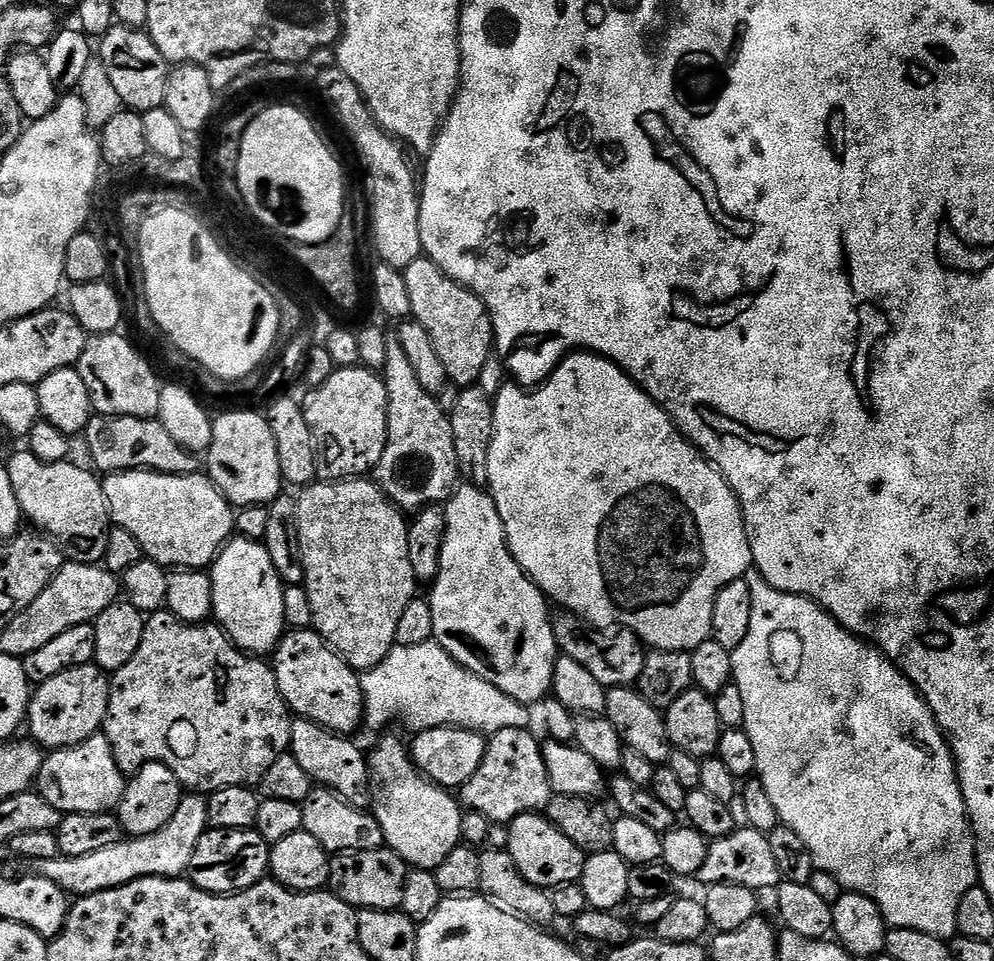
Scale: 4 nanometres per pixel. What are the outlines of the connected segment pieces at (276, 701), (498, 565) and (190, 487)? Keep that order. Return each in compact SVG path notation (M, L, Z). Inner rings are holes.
M161 610L151 613L145 619L142 642L138 645L138 651L134 653L134 658L130 658L130 662L126 662L126 666L111 673L108 685L108 709L102 735L110 742L114 762L118 762L121 772L135 774L139 768L147 764L165 764L170 766L170 770L174 770L174 774L180 779L180 783L185 789L195 790L200 794L211 794L230 786L252 788L259 785L266 770L270 770L270 766L274 766L274 762L278 762L278 758L291 749L293 719L293 713L278 690L276 669L267 659L244 652L224 633L223 628L215 623L187 624L179 620L173 612Z
M467 482L461 483L459 487L453 491L443 505L446 514L446 534L442 542L442 562L438 570L438 578L430 586L432 596L427 597L430 610L434 614L434 639L436 643L443 646L456 661L466 670L470 670L474 674L478 674L478 678L486 678L486 682L490 682L494 686L498 686L498 690L502 690L510 698L514 698L518 702L533 706L538 701L547 697L552 690L552 679L554 678L554 666L558 659L558 649L556 647L556 639L554 638L554 630L552 629L553 613L548 612L550 609L549 601L546 599L540 587L532 581L525 572L520 569L518 562L512 556L512 551L508 548L506 542L506 530L502 526L502 518L498 514L498 506L494 502L492 493L478 488L474 484Z
M114 472L102 480L106 502L115 527L130 530L138 538L147 559L169 570L204 570L234 536L234 508L207 475L167 476L161 472Z

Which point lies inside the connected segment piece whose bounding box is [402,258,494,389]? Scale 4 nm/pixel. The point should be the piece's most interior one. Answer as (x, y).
(459, 325)

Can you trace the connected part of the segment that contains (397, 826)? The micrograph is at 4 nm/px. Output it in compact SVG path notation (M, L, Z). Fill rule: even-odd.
M396 736L379 737L376 749L368 756L368 773L372 790L370 811L375 816L387 847L399 854L413 869L434 870L454 850L460 839L461 805L447 788L433 784L412 761L410 748Z

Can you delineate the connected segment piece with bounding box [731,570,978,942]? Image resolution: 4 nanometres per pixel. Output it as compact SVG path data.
M755 570L749 571L746 579L750 586L750 602L754 602L754 607L750 609L750 630L746 633L742 646L731 649L732 679L742 692L742 703L745 706L743 729L750 742L754 742L758 779L766 794L770 794L770 802L774 802L774 810L778 810L781 825L794 830L794 834L806 842L806 850L810 850L819 871L838 878L838 882L847 891L857 892L874 901L889 928L922 930L922 934L934 934L940 940L951 941L957 935L958 902L962 902L966 890L977 887L978 884L976 837L972 835L972 823L968 820L960 779L956 776L956 762L936 716L918 689L879 648L861 640L853 632L847 632L816 601L806 596L779 592L766 583L763 574Z

